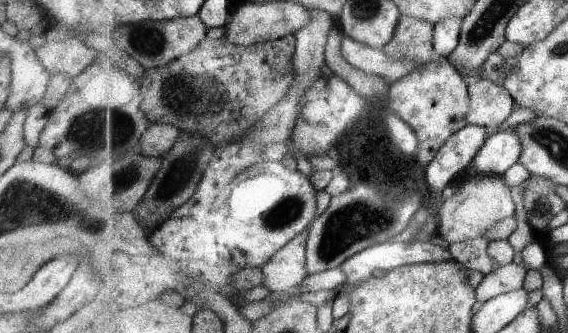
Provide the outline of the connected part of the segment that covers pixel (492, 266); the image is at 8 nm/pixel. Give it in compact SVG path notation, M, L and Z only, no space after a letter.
M477 237L477 239L466 239L461 243L452 243L449 249L453 257L463 266L488 275L500 267L488 254L489 243L487 237Z

